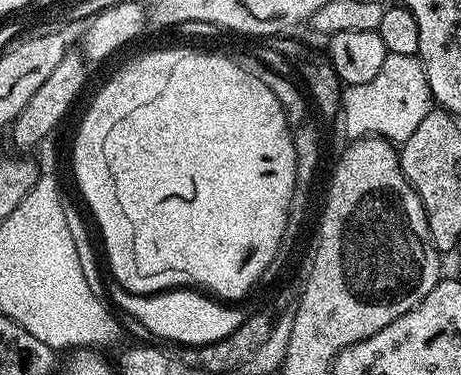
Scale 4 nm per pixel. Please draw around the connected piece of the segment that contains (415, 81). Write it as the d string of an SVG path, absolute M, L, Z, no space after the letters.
M387 54L380 73L370 83L349 85L342 92L340 120L351 140L363 137L388 139L401 145L420 129L420 123L432 110L434 94L430 92L426 67L418 55Z

